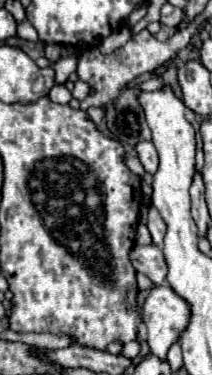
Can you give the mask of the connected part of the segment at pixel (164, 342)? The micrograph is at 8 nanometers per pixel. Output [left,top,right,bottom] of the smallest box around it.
[142,287,188,359]

